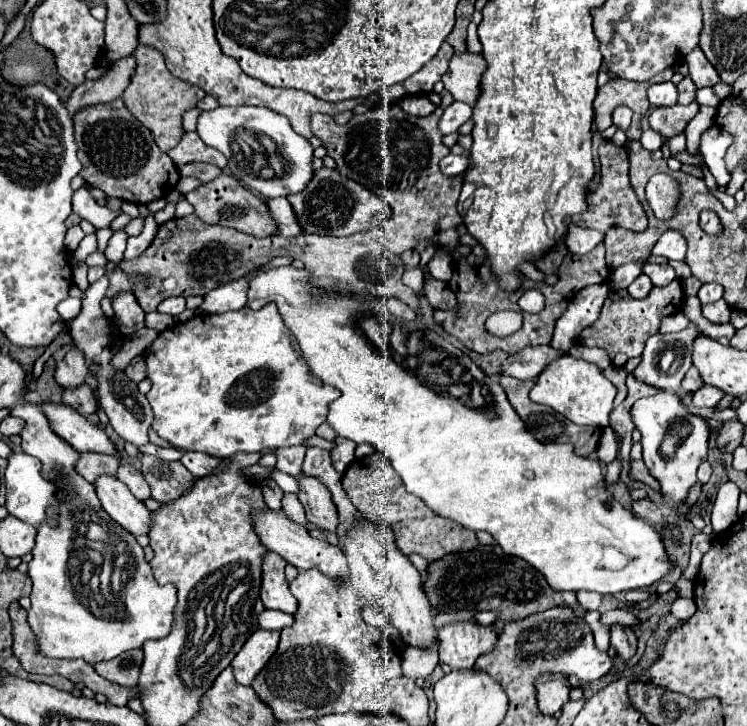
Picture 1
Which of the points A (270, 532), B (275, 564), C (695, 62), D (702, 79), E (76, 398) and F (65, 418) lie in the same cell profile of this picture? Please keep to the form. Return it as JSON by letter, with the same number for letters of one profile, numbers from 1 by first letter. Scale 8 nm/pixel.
{"A":1,"B":2,"C":3,"D":3,"E":4,"F":5}

